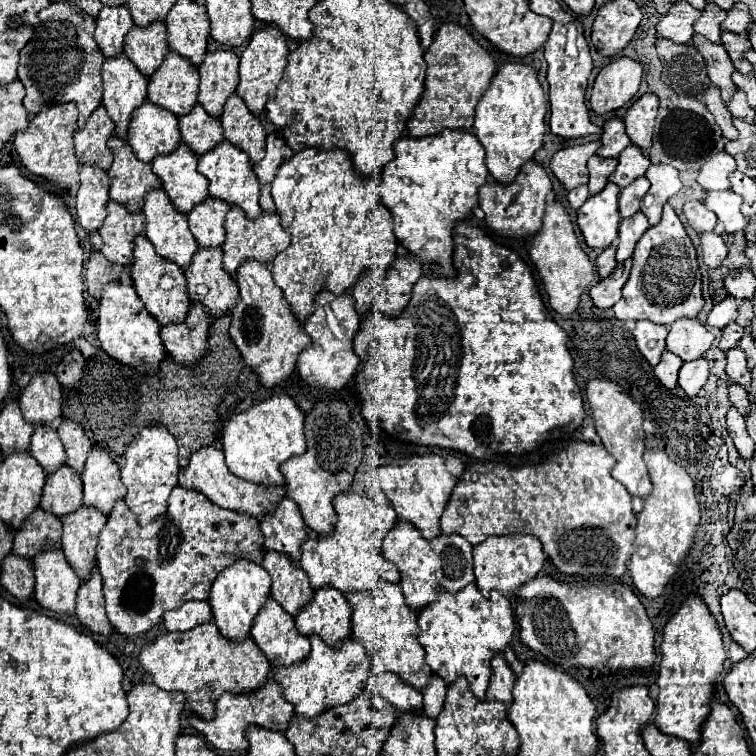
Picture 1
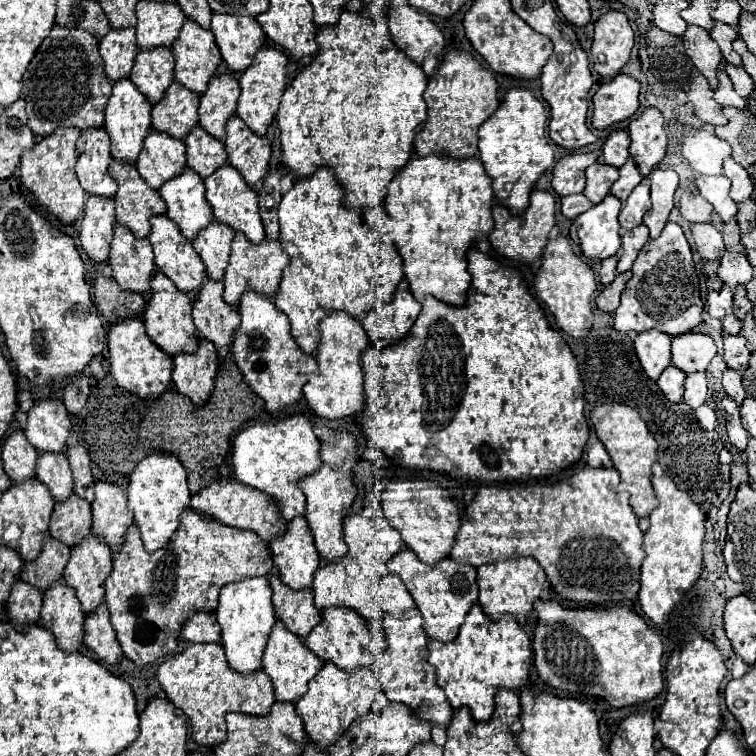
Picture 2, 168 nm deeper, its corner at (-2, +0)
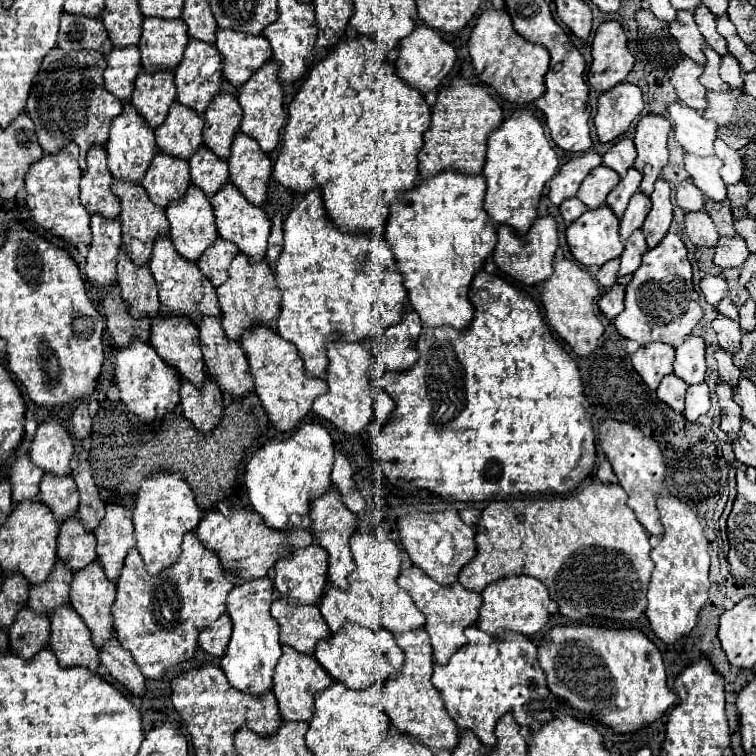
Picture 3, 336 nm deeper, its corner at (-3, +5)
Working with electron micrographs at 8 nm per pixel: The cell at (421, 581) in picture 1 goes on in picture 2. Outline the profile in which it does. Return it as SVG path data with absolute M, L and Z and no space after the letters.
M406 546L396 552L386 566L392 574L398 574L402 578L408 592L412 594L424 620L424 632L434 640L454 640L466 612L478 600L476 568L470 568L470 564L456 564L456 560L450 556L438 560L438 564L424 564Z

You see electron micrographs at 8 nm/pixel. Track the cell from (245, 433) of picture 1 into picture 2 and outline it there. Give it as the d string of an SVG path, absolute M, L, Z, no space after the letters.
M292 414L270 424L254 424L236 434L232 468L240 482L272 496L278 502L280 516L292 520L306 510L306 500L298 488L298 480L320 468L320 440L312 432L304 414Z

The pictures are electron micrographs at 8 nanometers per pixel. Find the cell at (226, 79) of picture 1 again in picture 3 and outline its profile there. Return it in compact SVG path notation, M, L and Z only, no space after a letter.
M217 95L205 111L205 145L219 157L227 159L233 137L239 131L243 111L233 95Z

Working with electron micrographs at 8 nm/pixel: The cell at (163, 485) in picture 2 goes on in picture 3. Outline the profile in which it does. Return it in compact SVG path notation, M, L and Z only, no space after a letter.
M157 473L143 481L133 509L133 525L137 551L143 557L145 571L151 575L161 573L163 569L177 563L181 555L181 543L187 531L195 531L201 521L201 511L195 503L195 495L181 475L173 473Z

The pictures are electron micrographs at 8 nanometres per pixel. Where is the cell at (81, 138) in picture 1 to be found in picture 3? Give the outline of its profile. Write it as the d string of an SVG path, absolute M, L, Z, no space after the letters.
M93 147L87 153L87 171L81 177L81 203L93 215L117 219L119 199L111 193L113 177L107 169L107 153L103 147Z

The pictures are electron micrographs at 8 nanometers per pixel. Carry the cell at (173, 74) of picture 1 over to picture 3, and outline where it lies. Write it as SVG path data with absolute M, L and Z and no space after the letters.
M173 103L165 123L155 129L155 137L163 153L189 161L203 145L203 119L193 109Z

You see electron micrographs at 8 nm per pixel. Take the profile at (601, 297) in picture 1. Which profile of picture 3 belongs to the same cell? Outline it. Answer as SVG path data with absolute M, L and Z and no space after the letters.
M621 277L617 283L599 299L599 309L607 319L615 319L623 311L623 299L625 299L625 287L631 281L631 277Z

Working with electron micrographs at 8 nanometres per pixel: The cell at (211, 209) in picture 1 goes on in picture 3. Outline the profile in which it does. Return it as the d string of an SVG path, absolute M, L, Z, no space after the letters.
M217 239L217 243L213 243L203 257L197 261L197 267L203 271L203 275L213 283L213 287L219 287L227 281L229 277L229 265L231 259L237 255L237 245L229 243L225 239Z

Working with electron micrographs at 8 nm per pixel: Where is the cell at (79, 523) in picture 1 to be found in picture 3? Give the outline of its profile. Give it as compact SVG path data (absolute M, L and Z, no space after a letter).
M101 563L77 571L71 583L71 605L91 631L91 641L101 649L113 637L111 605L115 601L115 583L111 583Z

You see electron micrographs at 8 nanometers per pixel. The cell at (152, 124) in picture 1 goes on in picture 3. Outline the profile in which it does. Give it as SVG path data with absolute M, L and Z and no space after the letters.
M159 151L141 185L153 199L153 203L165 209L187 193L189 163Z

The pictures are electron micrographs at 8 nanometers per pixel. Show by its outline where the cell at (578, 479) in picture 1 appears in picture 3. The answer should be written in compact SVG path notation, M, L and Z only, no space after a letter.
M593 481L571 497L491 501L481 513L475 541L477 555L459 575L459 583L465 589L483 593L487 585L503 577L529 575L547 585L549 595L559 605L559 613L563 617L571 621L603 621L597 625L633 623L647 609L645 593L653 571L649 535L637 521L635 511L627 507L627 493L621 485L603 485Z

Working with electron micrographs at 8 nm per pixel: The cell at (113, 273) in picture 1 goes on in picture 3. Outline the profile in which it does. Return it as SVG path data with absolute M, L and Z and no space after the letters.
M107 297L103 301L105 309L105 319L107 319L107 329L115 341L117 347L127 347L133 339L141 339L143 343L149 343L149 317L133 319L127 313L127 305L121 297Z

